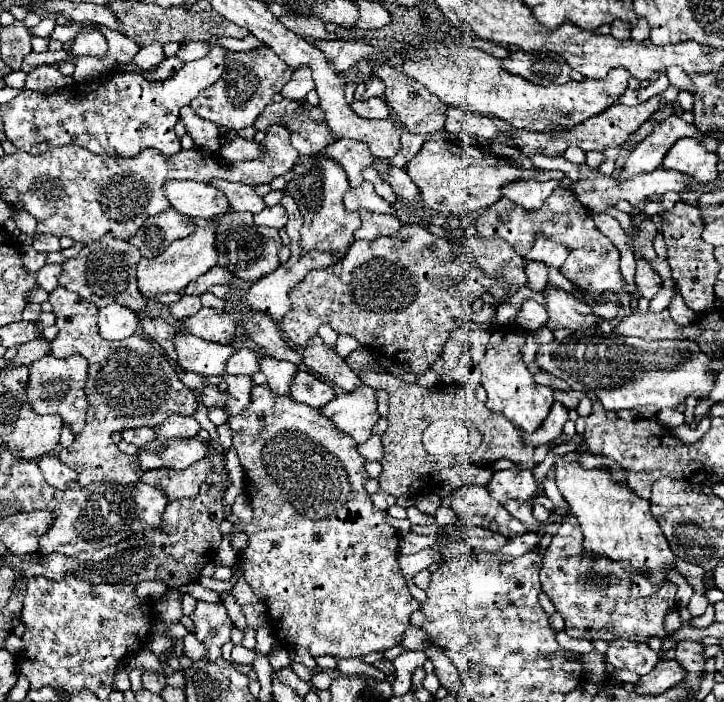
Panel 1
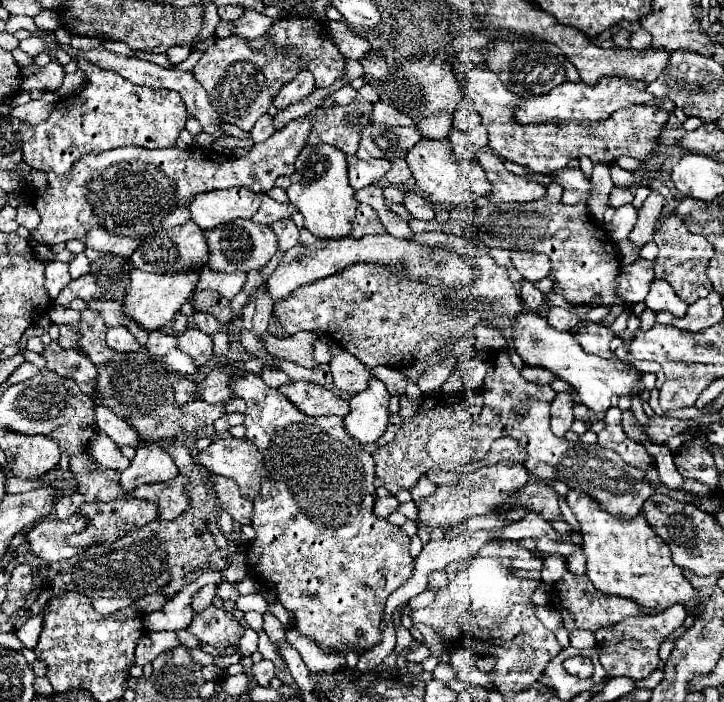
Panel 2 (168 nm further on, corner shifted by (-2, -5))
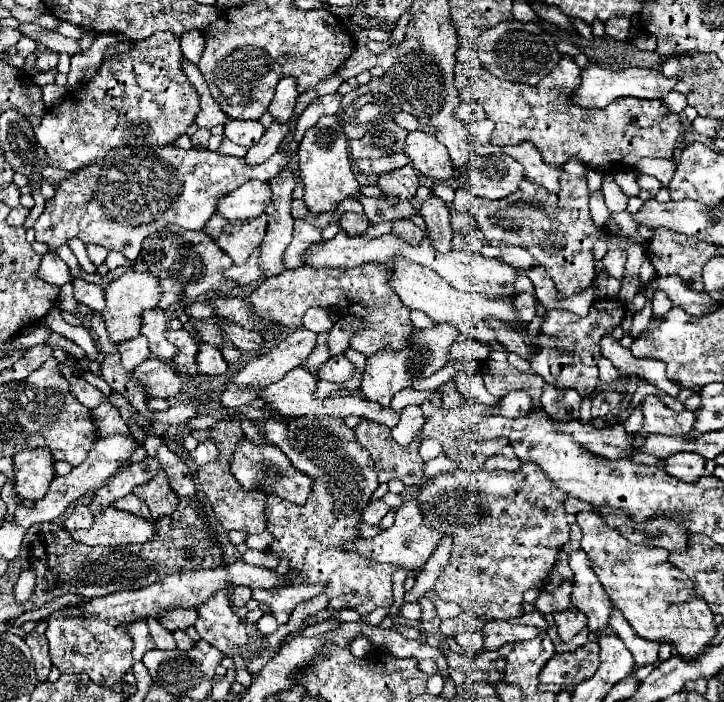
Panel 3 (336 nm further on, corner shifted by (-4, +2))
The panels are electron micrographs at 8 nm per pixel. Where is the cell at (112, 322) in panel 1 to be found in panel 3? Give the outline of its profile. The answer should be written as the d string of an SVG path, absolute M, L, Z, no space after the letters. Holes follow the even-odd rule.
M136 336L132 340L124 340L122 344L118 344L118 352L122 356L122 366L128 372L132 372L140 362L144 362L150 356L146 336Z

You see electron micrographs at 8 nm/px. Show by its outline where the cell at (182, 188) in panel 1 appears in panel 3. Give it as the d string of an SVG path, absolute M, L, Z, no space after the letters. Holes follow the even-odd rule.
M248 180L234 192L222 196L216 204L216 214L236 220L236 218L258 218L266 204L270 202L270 188L266 182Z

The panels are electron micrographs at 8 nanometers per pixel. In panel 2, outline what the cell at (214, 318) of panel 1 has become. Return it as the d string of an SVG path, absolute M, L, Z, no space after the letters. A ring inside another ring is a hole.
M192 327L192 329L186 329L182 335L178 335L178 347L186 355L192 355L192 359L198 367L204 367L212 359L214 343L212 343L210 335Z

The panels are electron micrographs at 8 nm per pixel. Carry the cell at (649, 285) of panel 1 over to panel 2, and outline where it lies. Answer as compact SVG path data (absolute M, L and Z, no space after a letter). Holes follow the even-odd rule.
M662 279L652 281L650 293L648 293L648 297L644 301L646 301L646 305L652 311L668 311L674 317L684 317L686 315L686 309L688 309L688 305Z

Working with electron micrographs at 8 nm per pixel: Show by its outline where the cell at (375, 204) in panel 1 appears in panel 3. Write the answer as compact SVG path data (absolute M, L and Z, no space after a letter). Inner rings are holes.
M398 218L398 220L392 220L392 230L396 232L396 234L400 234L402 238L406 238L406 240L420 240L420 238L424 238L424 232L412 222L412 220L408 220L408 218Z

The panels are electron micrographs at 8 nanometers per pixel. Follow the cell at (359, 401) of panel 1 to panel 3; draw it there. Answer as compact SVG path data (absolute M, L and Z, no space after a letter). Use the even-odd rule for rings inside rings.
M436 324L430 330L416 330L414 340L402 352L378 352L376 356L370 356L366 360L366 370L362 376L362 396L366 400L378 402L384 408L390 406L394 394L406 388L406 384L410 384L412 378L428 378L448 362L448 350L456 338L456 328L450 328L450 324Z

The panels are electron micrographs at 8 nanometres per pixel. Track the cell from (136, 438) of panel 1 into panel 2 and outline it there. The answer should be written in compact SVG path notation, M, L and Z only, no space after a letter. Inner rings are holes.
M94 405L94 415L96 415L96 425L100 431L104 431L116 445L132 445L138 447L138 437L136 431L128 427L126 421L122 421L112 409L104 405Z

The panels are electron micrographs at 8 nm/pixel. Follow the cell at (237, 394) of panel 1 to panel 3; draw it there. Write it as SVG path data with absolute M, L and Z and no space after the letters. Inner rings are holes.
M204 440L198 444L196 450L190 452L190 458L196 462L196 466L202 466L206 462L214 462L218 458L218 448L214 446L214 440Z

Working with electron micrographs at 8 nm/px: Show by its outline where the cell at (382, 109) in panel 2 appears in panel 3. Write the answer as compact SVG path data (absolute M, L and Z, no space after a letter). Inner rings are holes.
M398 112L398 114L394 116L394 122L400 124L402 128L406 128L406 130L424 130L424 132L426 132L426 124L420 124L414 116L410 116L410 114L406 114L406 112Z

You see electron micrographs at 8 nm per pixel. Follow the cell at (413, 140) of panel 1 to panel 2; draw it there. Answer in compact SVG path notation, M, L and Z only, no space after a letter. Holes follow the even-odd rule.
M404 159L394 161L392 163L392 169L388 171L388 175L384 175L386 183L390 183L390 185L404 185L410 177L412 175L410 175L410 169L408 169L408 165L406 165Z

